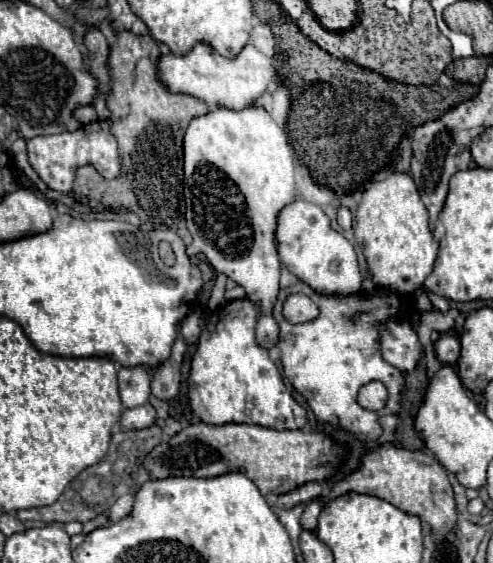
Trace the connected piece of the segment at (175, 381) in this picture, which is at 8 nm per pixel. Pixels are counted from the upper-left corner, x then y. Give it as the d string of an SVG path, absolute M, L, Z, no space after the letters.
M178 332L178 338L172 346L172 354L168 360L164 360L162 364L158 364L152 372L152 394L162 398L162 400L170 400L178 396L178 384L180 384L180 364L182 364L182 356L186 352L186 342Z

